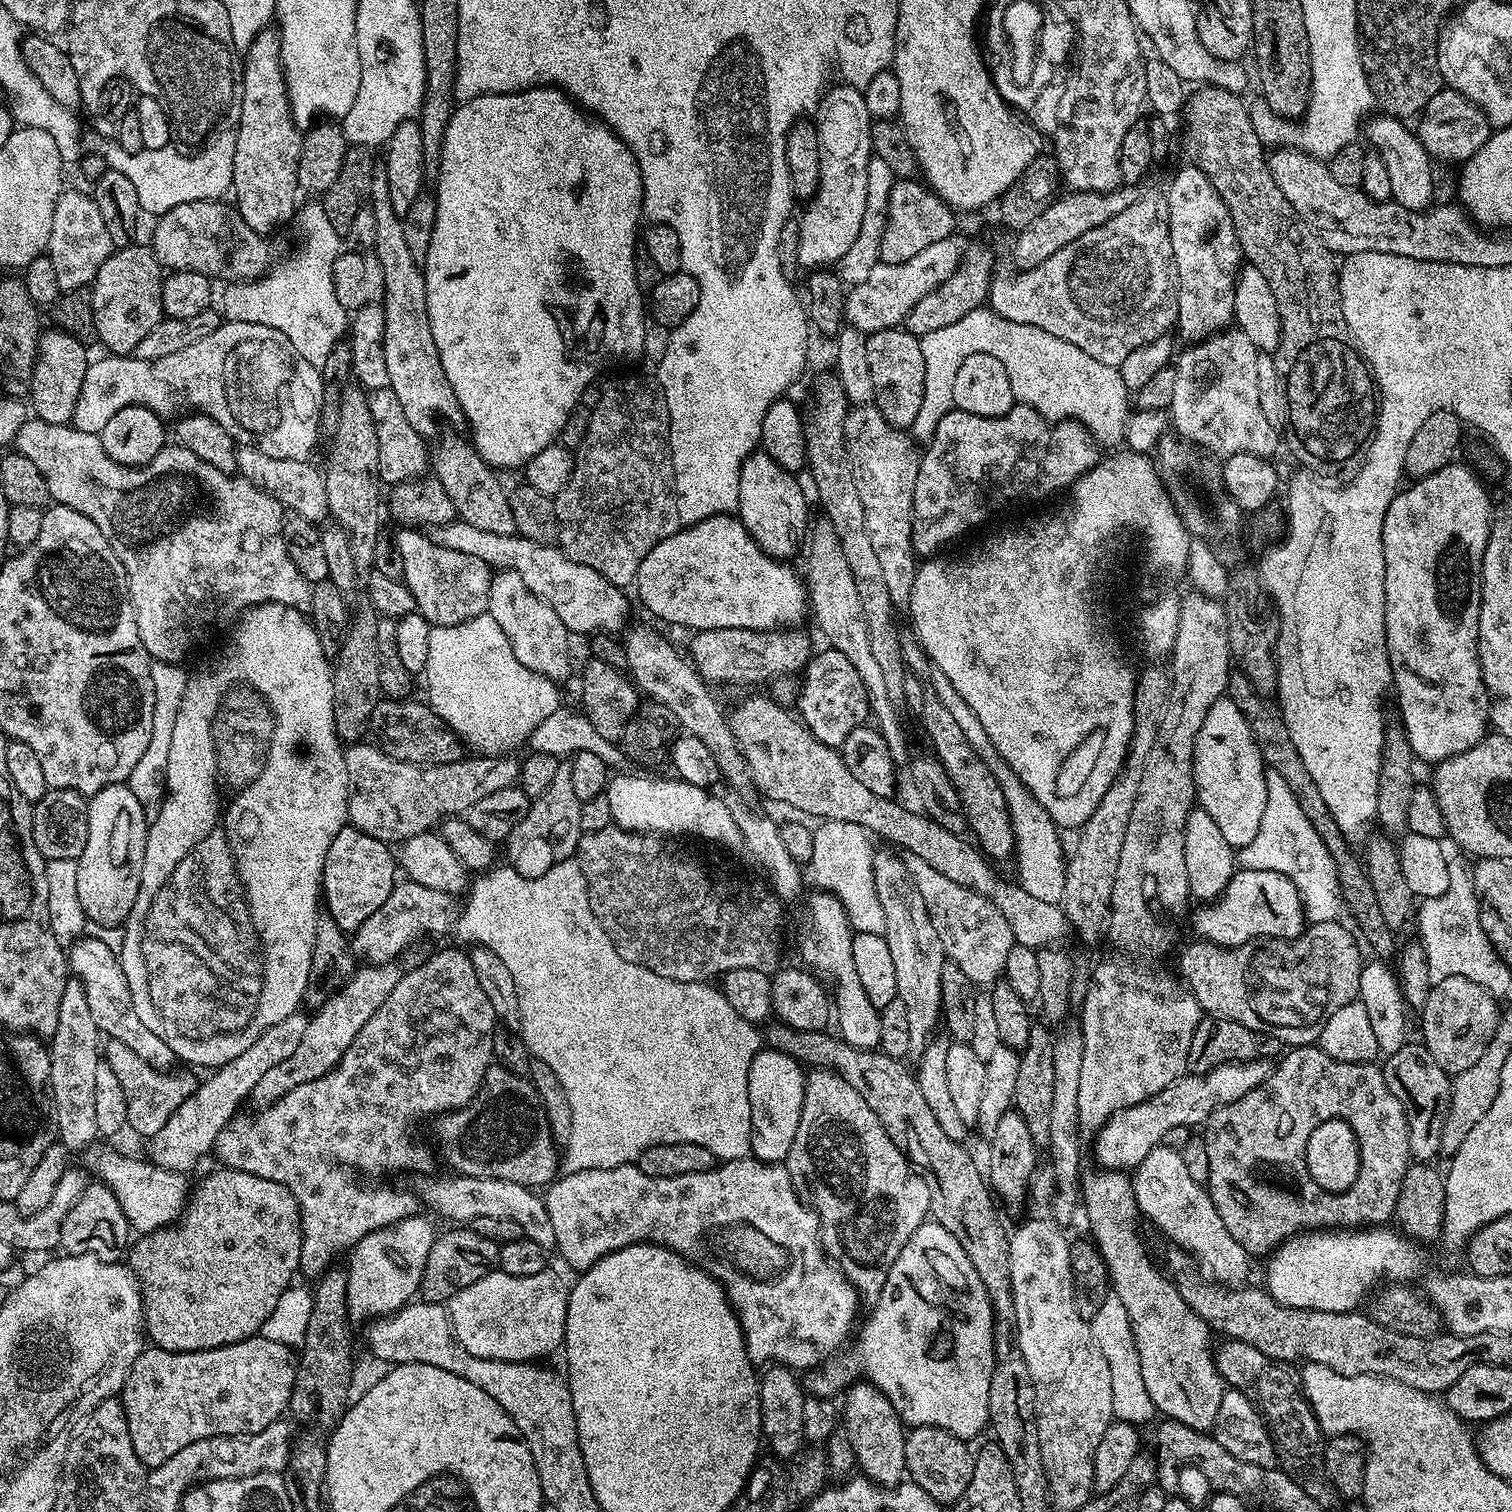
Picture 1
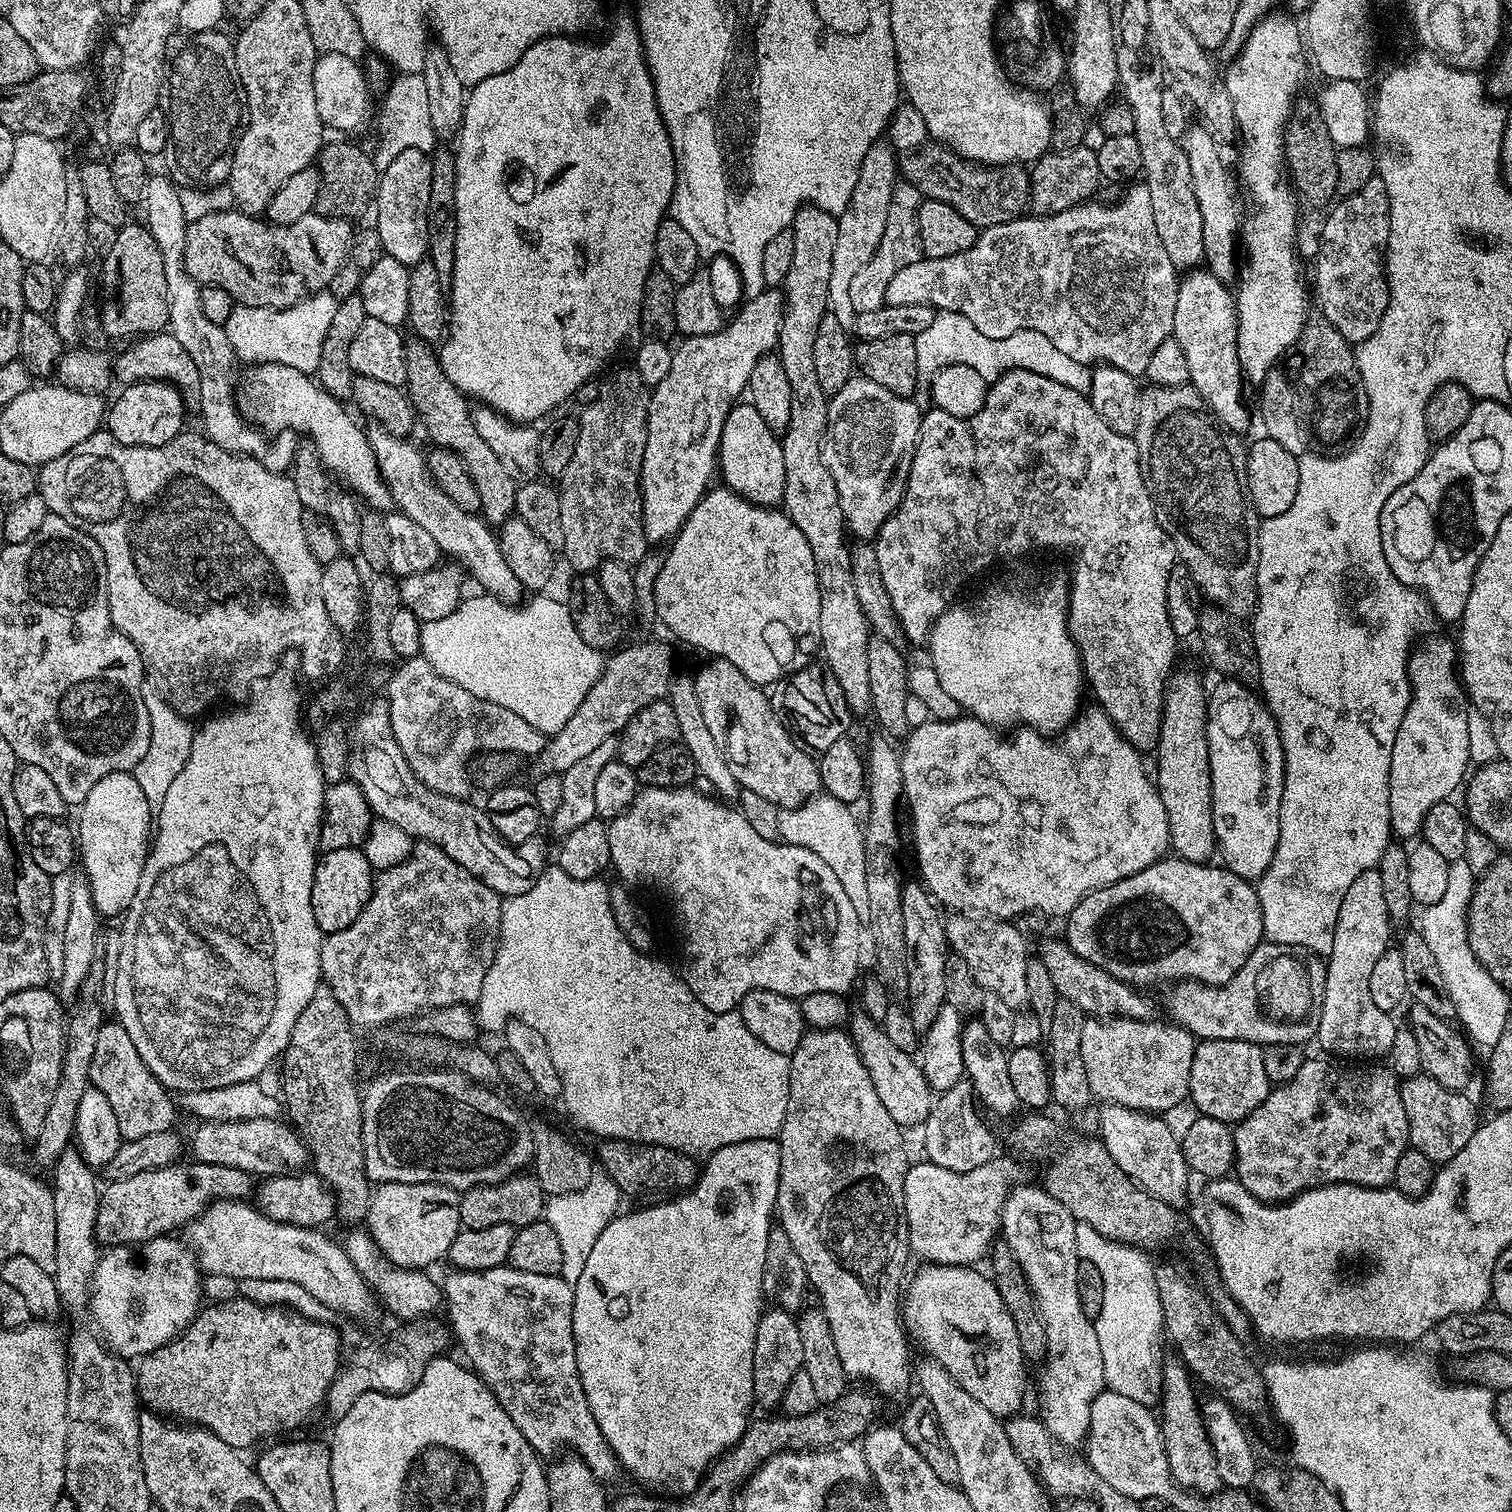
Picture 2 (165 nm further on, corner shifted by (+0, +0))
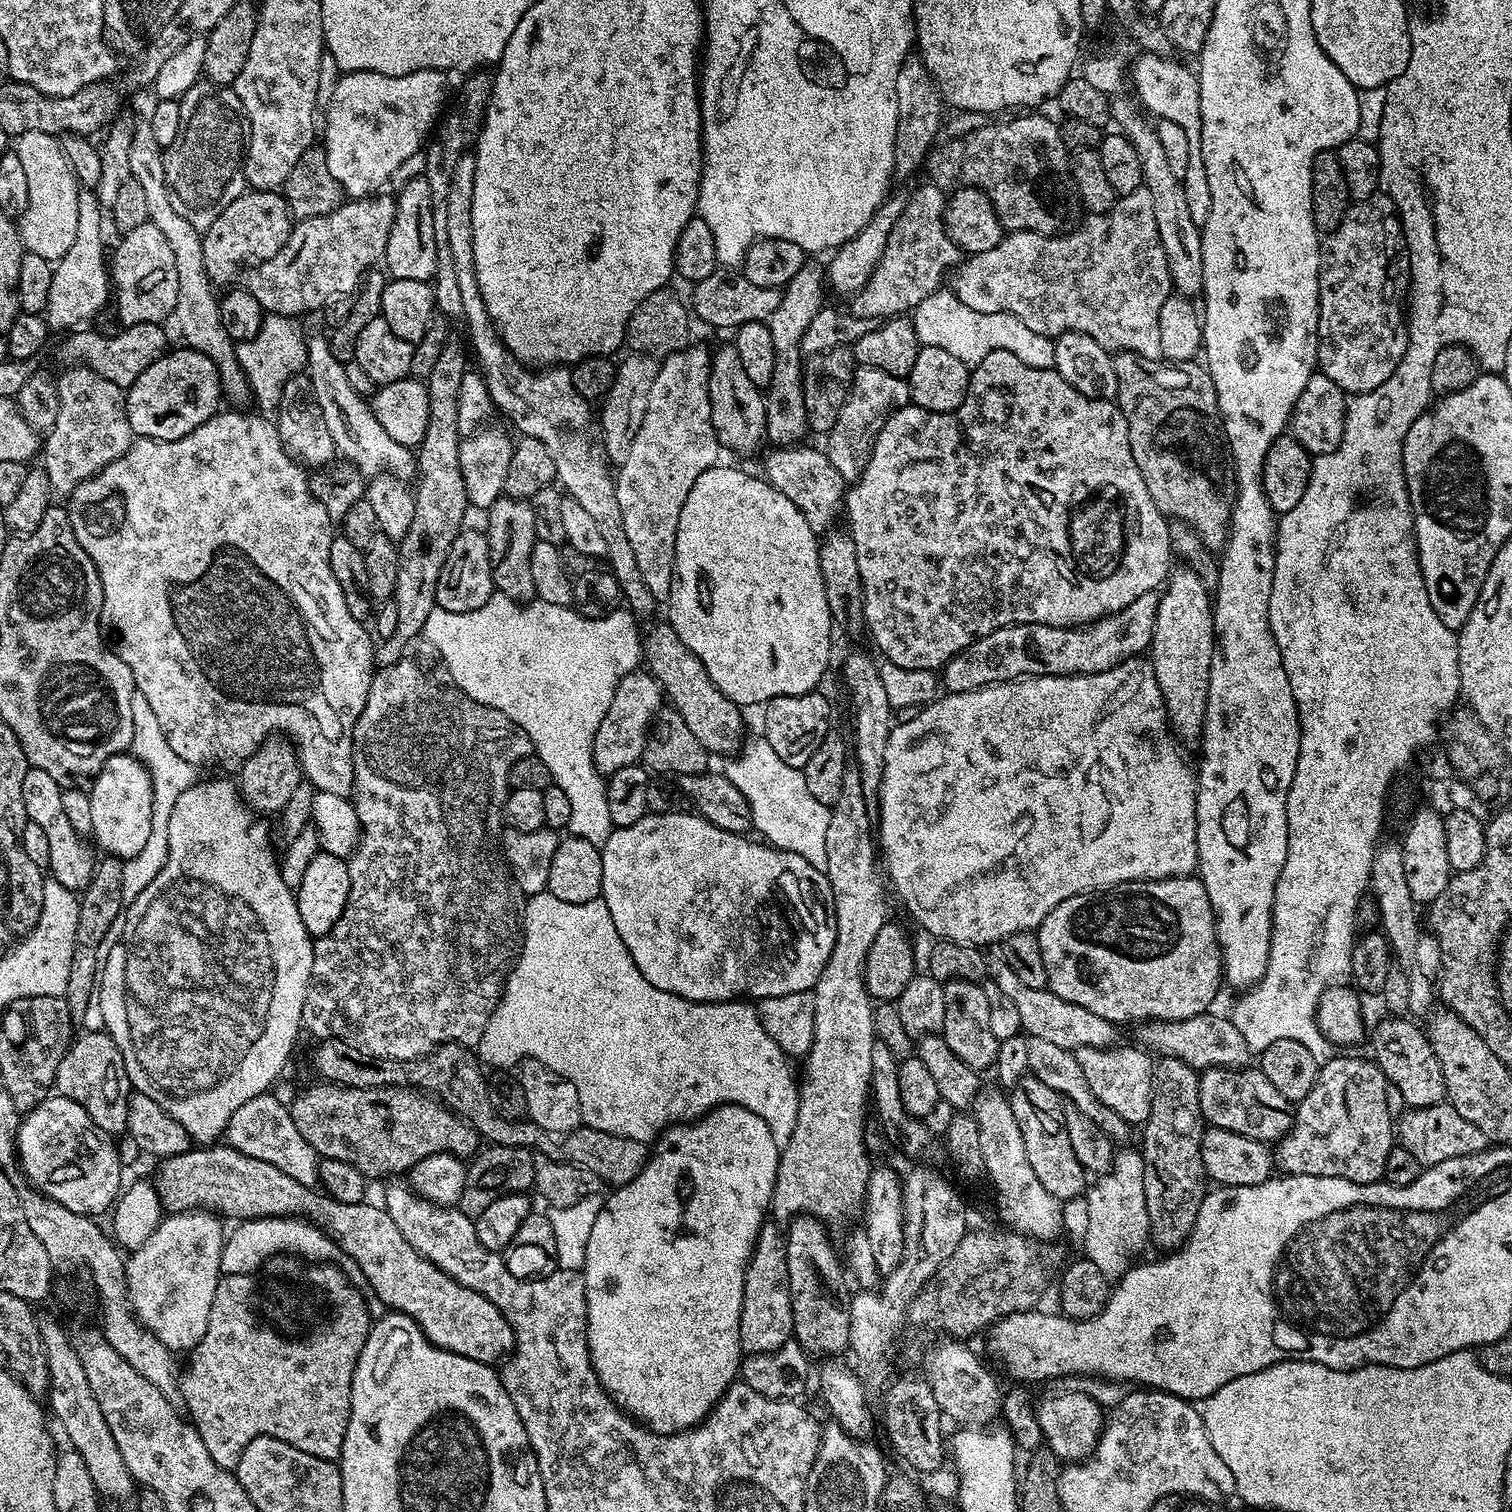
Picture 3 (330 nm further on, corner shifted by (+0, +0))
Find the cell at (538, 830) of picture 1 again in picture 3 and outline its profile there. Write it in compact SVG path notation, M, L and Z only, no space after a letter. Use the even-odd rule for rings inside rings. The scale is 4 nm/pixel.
M637 670L620 679L620 685L614 690L614 702L610 702L610 710L606 710L606 718L598 722L598 730L594 734L592 757L601 776L610 777L622 770L622 766L643 761L648 730L662 707L660 696L662 700L660 683L647 670Z

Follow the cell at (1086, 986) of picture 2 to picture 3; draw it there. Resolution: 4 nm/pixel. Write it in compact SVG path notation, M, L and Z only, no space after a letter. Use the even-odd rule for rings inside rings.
M1213 1011L1203 1012L1192 1018L1182 1020L1151 1020L1145 1021L1137 1029L1138 1038L1147 1051L1159 1057L1176 1057L1186 1062L1197 1072L1205 1068L1240 1068L1247 1067L1252 1058L1246 1040L1227 1016L1214 1014Z

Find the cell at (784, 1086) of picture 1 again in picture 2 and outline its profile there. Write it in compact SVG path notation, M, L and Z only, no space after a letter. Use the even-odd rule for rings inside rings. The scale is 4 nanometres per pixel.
M747 1140L746 1142L734 1142L730 1146L722 1146L722 1150L718 1150L713 1156L707 1157L703 1161L700 1177L696 1180L693 1187L681 1191L673 1200L664 1200L661 1204L652 1204L649 1208L640 1208L637 1212L625 1211L618 1214L606 1226L606 1230L602 1230L602 1234L598 1234L598 1242L594 1242L594 1246L590 1250L590 1258L586 1258L586 1266L582 1270L582 1275L578 1278L578 1282L574 1286L574 1306L572 1307L572 1329L574 1330L574 1346L576 1347L576 1357L578 1358L578 1374L582 1378L582 1390L586 1390L586 1402L590 1414L594 1414L594 1422L598 1422L598 1426L602 1430L602 1434L606 1438L606 1442L610 1446L610 1450L616 1459L620 1461L621 1469L625 1473L629 1472L634 1479L640 1484L645 1484L645 1489L660 1490L656 1488L676 1488L680 1484L681 1493L691 1494L696 1489L696 1485L700 1483L705 1472L712 1467L713 1463L720 1459L729 1448L735 1446L742 1438L744 1431L748 1429L750 1417L753 1415L754 1401L754 1338L758 1334L758 1322L760 1321L760 1313L765 1307L764 1296L766 1300L766 1254L768 1253L768 1236L774 1227L774 1213L777 1211L776 1195L778 1194L778 1182L780 1181L780 1146L776 1140Z

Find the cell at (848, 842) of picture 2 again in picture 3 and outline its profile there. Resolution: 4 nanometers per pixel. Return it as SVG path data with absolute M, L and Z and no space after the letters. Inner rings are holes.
M757 738L757 740L750 741L748 749L746 748L747 744L743 751L729 759L733 760L728 765L723 765L722 771L725 776L730 778L730 782L734 782L734 786L742 792L742 798L746 798L746 802L750 802L753 829L757 833L760 831L759 835L773 848L802 854L802 858L806 858L806 862L810 862L810 866L821 870L826 869L826 826L830 826L829 805L818 802L818 798L814 798L814 794L810 794L803 771L794 766L786 766L786 762L782 762L782 758L778 758L778 754L774 754L768 740Z

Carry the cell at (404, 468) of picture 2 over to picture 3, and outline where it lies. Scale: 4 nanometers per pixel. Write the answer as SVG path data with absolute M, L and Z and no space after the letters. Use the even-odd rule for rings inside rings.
M309 335L307 341L306 375L314 390L314 398L318 398L318 406L322 406L322 418L326 418L326 430L330 430L330 438L334 438L337 453L347 463L355 466L365 478L374 477L381 472L403 478L415 477L418 460L413 449L400 445L386 434L371 403L350 386L344 369L345 361L334 358L334 350L330 350L328 345L328 336Z

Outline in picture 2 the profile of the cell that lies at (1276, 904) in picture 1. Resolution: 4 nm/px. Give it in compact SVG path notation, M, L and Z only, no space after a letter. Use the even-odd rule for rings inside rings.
M1161 858L1155 864L1150 865L1149 868L1143 868L1140 872L1122 878L1110 886L1094 890L1082 902L1078 902L1078 906L1074 906L1074 910L1069 912L1066 917L1068 925L1065 926L1064 933L1062 933L1063 939L1067 941L1074 954L1089 960L1094 966L1101 967L1102 970L1112 974L1114 978L1129 985L1152 984L1155 980L1179 982L1183 979L1197 980L1199 984L1225 984L1230 982L1230 978L1234 978L1234 974L1238 970L1242 970L1242 966L1246 962L1246 958L1252 953L1253 948L1258 947L1264 940L1264 915L1260 909L1260 899L1255 887L1249 881L1242 879L1238 874L1234 874L1230 869L1223 866L1211 868L1213 865L1208 862L1195 864L1179 858L1168 859Z

